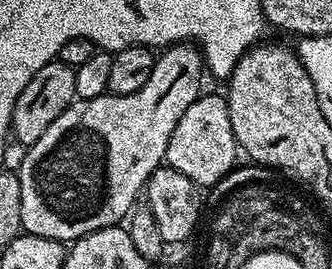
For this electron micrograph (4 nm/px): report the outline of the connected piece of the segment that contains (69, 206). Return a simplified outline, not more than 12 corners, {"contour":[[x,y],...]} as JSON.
{"contour":[[166,47],[128,94],[72,102],[17,173],[22,229],[122,223],[204,89]]}

